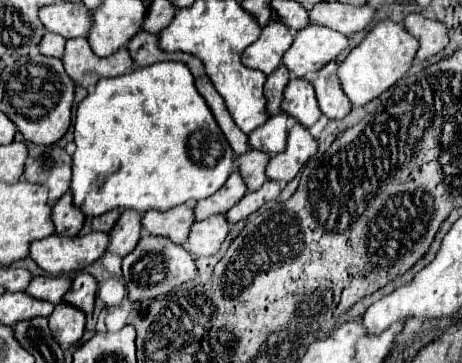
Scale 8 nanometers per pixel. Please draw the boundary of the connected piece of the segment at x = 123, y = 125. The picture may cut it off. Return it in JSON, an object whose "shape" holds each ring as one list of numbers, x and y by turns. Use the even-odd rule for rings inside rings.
{"shape":[[155,62,123,76,101,78,77,106,75,144,71,192,75,206,79,206,87,216,99,216,113,208,147,212,151,208,169,210,179,204,193,206,215,194,233,170,233,150,215,122,205,98,197,92,189,66,183,62],[191,142,201,144,201,154,213,154,209,166,191,158]]}

